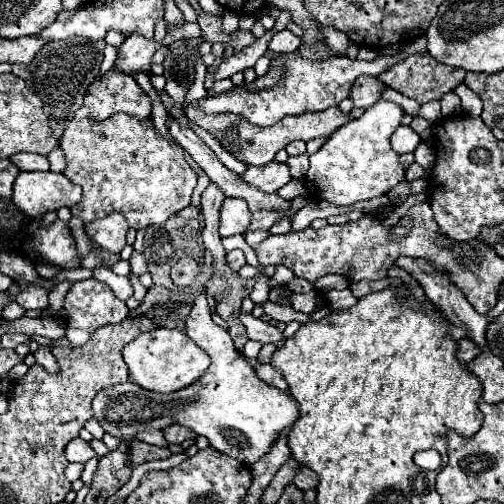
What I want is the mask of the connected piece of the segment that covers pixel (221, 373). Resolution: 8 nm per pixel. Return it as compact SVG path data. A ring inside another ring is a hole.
M205 292L195 299L195 305L185 321L185 333L203 351L207 351L209 357L213 357L213 363L209 365L205 377L169 395L151 393L147 389L141 389L141 395L97 395L93 399L93 417L109 435L121 441L129 441L145 429L163 431L169 425L179 423L193 429L197 435L207 437L213 449L245 465L255 463L269 451L279 431L291 427L297 421L297 401L289 393L263 383L255 375L251 363L235 349L229 333L211 323L211 311Z

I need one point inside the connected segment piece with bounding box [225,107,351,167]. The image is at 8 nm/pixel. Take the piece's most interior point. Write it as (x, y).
(254, 145)

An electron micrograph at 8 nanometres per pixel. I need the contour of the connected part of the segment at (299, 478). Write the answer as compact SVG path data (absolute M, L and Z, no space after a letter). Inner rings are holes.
M299 467L297 469L297 473L295 473L295 477L293 477L293 485L295 487L299 487L301 491L305 491L305 489L315 489L317 487L317 473L315 471L311 471L309 467Z

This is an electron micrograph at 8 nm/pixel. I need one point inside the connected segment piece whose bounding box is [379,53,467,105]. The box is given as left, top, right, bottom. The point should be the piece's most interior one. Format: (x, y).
(420, 77)

